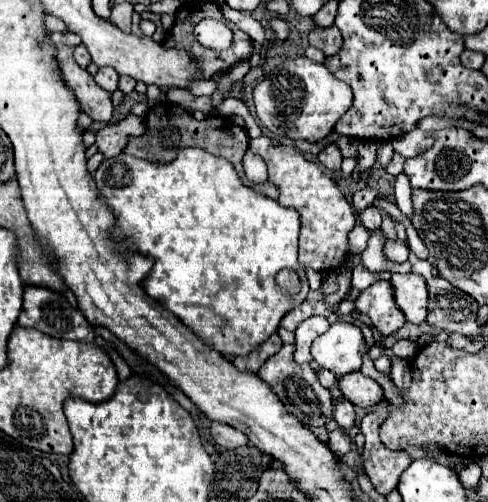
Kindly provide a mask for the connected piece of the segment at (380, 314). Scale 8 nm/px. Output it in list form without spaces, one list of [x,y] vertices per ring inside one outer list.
[[[377,280],[369,288],[365,288],[355,300],[355,308],[357,312],[369,316],[373,326],[383,336],[393,334],[405,324],[405,316],[393,300],[393,286],[389,280]]]

